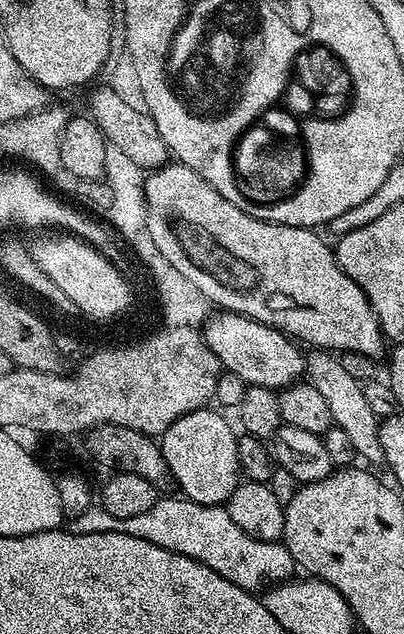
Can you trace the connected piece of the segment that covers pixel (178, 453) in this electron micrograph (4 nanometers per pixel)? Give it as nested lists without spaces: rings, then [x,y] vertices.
[[[209,407],[198,408],[180,417],[160,437],[162,453],[174,476],[175,485],[180,489],[181,495],[188,500],[195,500],[198,504],[225,505],[230,495],[237,490],[240,483],[240,469],[238,467],[238,436],[230,429],[230,424],[221,416],[223,413],[210,412]]]

